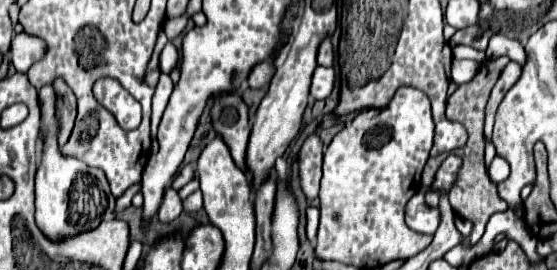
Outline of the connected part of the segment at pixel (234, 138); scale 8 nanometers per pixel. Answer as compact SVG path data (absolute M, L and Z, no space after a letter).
M237 94L219 96L215 100L215 104L213 104L211 118L213 118L213 126L215 126L217 134L223 136L223 140L231 148L231 156L233 156L235 164L245 174L249 174L249 168L247 168L247 144L249 144L253 124L249 120L247 104Z

